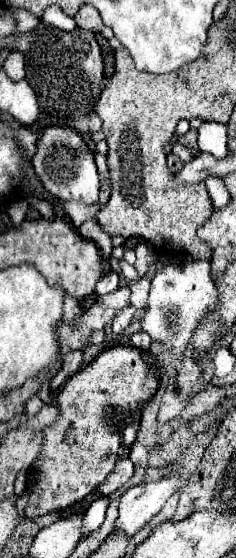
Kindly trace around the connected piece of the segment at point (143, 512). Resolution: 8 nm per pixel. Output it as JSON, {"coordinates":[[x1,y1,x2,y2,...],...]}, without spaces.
{"coordinates":[[164,478,158,482,146,482,130,488,118,506,118,518,114,522,114,532,124,532,132,538,138,530,142,530,164,506,164,502,180,490,182,484,178,478]]}

